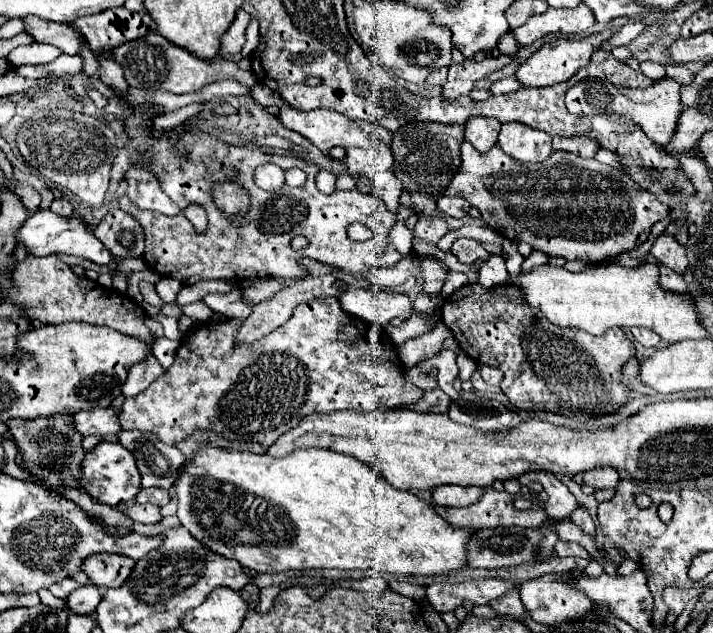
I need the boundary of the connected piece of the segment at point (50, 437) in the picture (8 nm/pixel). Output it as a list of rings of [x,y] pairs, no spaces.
[[[55,415],[55,417],[37,417],[33,421],[23,419],[11,419],[7,421],[9,433],[13,435],[17,447],[23,451],[25,467],[45,479],[47,483],[65,483],[69,487],[75,487],[75,477],[79,475],[81,461],[85,457],[85,451],[81,447],[81,435],[73,429],[71,415]]]

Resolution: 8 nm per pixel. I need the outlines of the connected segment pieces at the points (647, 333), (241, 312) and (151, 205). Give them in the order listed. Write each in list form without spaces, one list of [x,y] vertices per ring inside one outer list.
[[[633,327],[633,329],[631,329],[631,333],[633,333],[635,341],[639,341],[643,347],[657,347],[657,345],[659,345],[659,341],[661,341],[661,337],[659,337],[655,331],[651,331],[651,329]]]
[[[233,289],[231,293],[207,293],[203,297],[203,303],[219,317],[239,317],[245,319],[251,313],[251,307],[241,301],[241,289]]]
[[[129,167],[125,179],[129,183],[127,195],[139,209],[153,209],[165,215],[180,213],[179,207],[161,190],[157,175],[149,175],[149,171],[139,167]]]

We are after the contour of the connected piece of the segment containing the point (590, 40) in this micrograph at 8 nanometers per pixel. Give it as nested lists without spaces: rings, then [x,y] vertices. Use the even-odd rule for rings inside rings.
[[[603,31],[597,35],[589,35],[585,39],[549,39],[547,43],[543,43],[543,47],[533,53],[519,69],[517,69],[517,79],[525,85],[525,87],[547,87],[547,85],[555,85],[561,81],[567,81],[571,75],[575,75],[581,67],[589,65],[591,55],[613,37],[613,31]]]

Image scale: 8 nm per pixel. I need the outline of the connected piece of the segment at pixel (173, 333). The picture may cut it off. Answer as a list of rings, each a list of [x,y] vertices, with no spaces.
[[[158,315],[157,320],[164,325],[164,329],[166,331],[166,338],[170,340],[177,340],[180,338],[180,331],[178,327],[178,321],[170,318],[170,317],[163,317]]]

